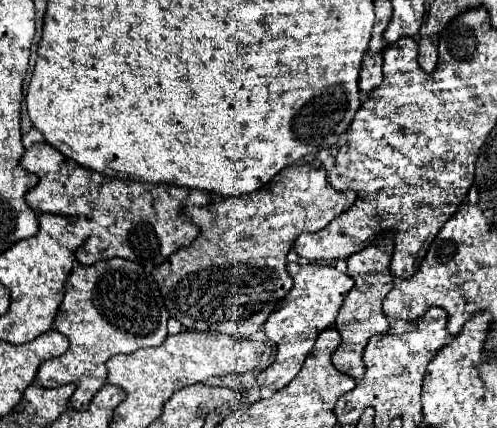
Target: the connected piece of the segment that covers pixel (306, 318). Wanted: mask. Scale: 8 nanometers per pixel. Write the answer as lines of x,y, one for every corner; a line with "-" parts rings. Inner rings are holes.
289,264
287,266
289,276
293,278
291,292
281,300
279,308
267,318
263,324
265,336
275,342
277,352
283,352
270,366
261,371
257,376
257,384
265,386
273,392
285,388
301,370
303,360
311,352
315,338
319,332
335,324
337,312
347,296
347,292
353,288
353,280
347,274
337,272
333,266
321,266
321,264

